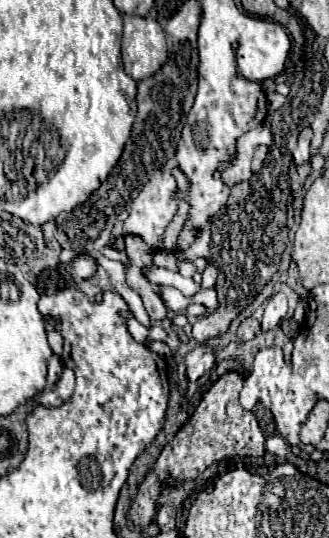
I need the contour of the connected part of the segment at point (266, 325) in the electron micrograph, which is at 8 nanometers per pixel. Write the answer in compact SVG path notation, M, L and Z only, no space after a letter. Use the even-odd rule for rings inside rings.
M276 293L266 309L264 309L264 317L262 317L262 331L270 331L270 329L276 329L278 323L288 315L288 303L286 303L286 295L284 293Z

